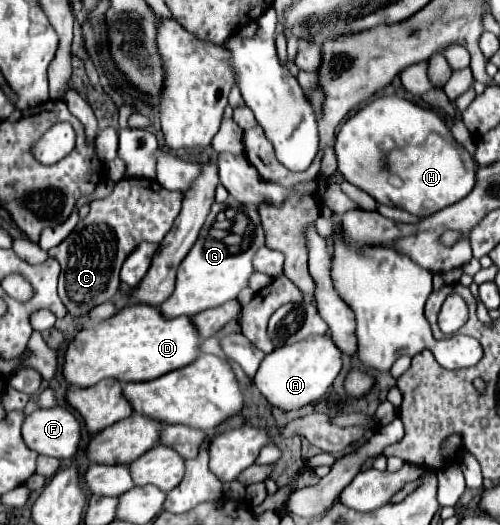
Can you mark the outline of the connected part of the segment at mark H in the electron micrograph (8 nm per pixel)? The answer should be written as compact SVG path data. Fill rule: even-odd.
M380 96L352 114L334 144L338 172L378 204L430 216L466 198L476 184L476 164L434 112L400 96Z

